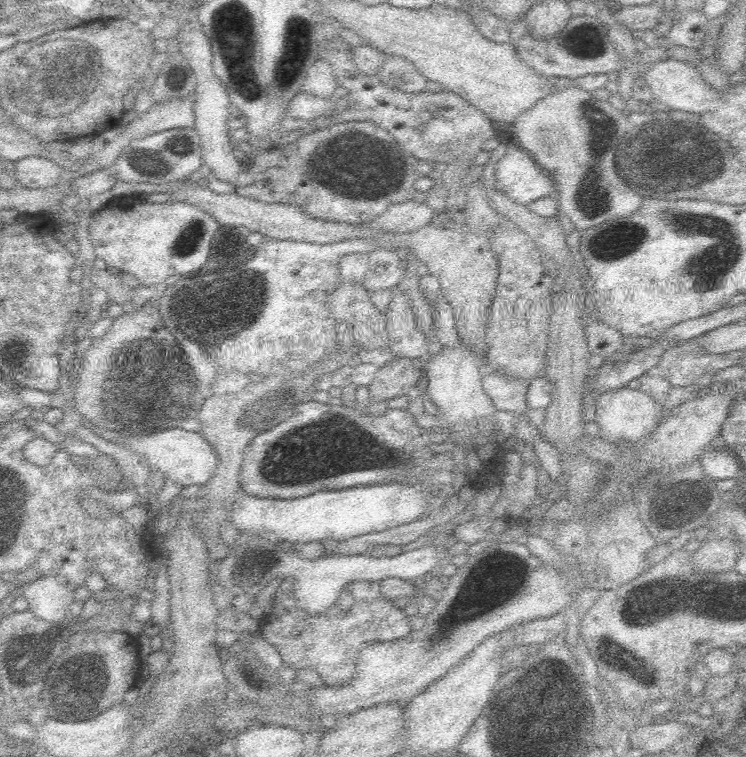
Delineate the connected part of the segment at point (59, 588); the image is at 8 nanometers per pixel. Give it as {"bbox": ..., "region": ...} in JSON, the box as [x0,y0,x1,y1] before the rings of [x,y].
{"bbox":[22,576,76,622],"region":[[[42,576],[36,582],[24,584],[22,590],[30,604],[30,611],[52,622],[70,615],[76,594],[76,588],[68,584],[64,576]]]}

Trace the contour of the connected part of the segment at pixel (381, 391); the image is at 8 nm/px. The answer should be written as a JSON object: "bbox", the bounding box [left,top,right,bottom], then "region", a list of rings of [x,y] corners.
{"bbox":[370,358,422,400],"region":[[[392,358],[378,370],[378,376],[370,382],[370,396],[374,400],[390,400],[406,394],[418,380],[422,369],[414,358]]]}

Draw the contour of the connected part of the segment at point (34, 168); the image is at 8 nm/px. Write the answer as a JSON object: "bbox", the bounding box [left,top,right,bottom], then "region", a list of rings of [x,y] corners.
{"bbox":[11,156,59,188],"region":[[[28,156],[15,162],[15,172],[11,181],[28,188],[44,188],[54,183],[59,166],[52,159],[42,156]]]}

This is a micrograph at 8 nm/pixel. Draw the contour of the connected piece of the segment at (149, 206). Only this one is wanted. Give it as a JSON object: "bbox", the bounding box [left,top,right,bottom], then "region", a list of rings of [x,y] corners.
{"bbox":[83,189,220,286],"region":[[[121,189],[115,192],[111,196],[110,202],[108,202],[105,206],[106,208],[102,208],[102,210],[98,210],[94,216],[88,217],[84,223],[83,233],[90,234],[90,240],[92,240],[92,246],[94,246],[94,250],[96,250],[96,256],[98,258],[102,258],[110,268],[117,268],[120,272],[126,272],[131,279],[132,276],[137,278],[137,282],[140,284],[144,284],[144,286],[150,286],[150,284],[156,284],[156,282],[162,282],[166,276],[174,276],[174,274],[190,274],[190,272],[196,272],[196,270],[200,270],[200,268],[204,268],[206,264],[208,264],[208,256],[210,256],[210,248],[212,248],[212,240],[214,240],[214,234],[220,230],[220,222],[208,212],[201,210],[200,207],[192,204],[191,202],[186,201],[166,201],[163,203],[150,203],[144,200],[140,200],[138,198],[140,196],[139,191],[128,191]]]}

